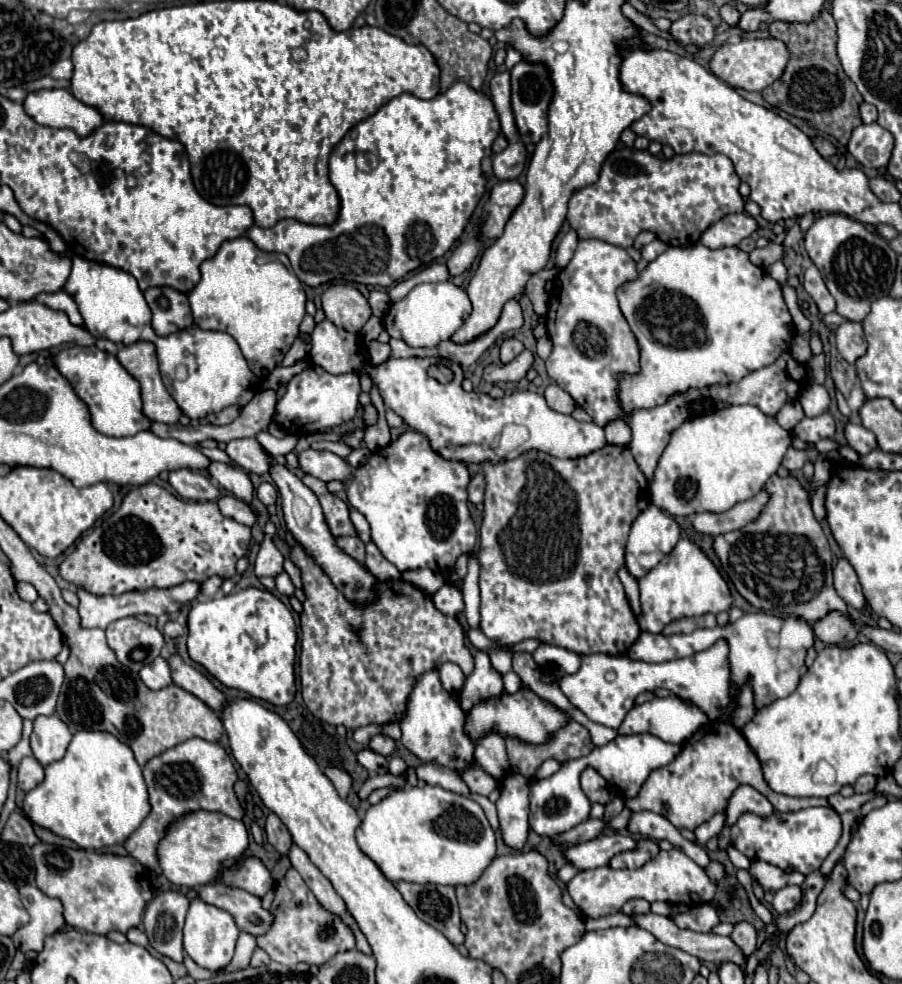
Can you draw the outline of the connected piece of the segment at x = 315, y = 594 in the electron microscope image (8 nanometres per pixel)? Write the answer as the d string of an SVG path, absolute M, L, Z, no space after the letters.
M300 546L292 550L292 562L302 570L304 580L304 612L300 614L300 628L302 628L302 652L300 652L300 680L302 680L302 698L308 710L328 722L328 724L342 724L346 728L386 722L400 722L406 712L408 694L414 686L416 676L444 664L456 662L464 676L470 676L474 670L474 658L466 648L466 636L462 626L456 618L444 616L438 612L428 598L428 594L420 592L416 586L404 580L396 582L378 582L376 592L378 600L366 606L352 606L330 582L330 578L304 554Z

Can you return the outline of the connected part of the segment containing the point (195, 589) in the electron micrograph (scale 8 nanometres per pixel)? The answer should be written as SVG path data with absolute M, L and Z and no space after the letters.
M184 582L184 584L178 584L174 588L166 588L166 590L146 590L146 592L128 592L128 594L122 594L122 596L96 596L96 594L90 594L86 592L84 588L78 588L78 598L80 598L80 618L82 618L82 626L84 628L106 628L108 624L120 620L120 618L126 618L126 616L136 616L136 614L154 614L154 616L160 616L160 614L172 614L172 612L178 612L182 604L190 602L190 600L196 600L200 596L200 582Z

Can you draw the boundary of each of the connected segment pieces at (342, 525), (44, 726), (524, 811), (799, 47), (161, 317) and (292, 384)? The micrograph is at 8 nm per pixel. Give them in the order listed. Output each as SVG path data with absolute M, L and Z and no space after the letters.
M304 474L302 482L318 496L322 510L324 510L324 518L332 530L334 536L358 536L354 530L354 524L350 520L350 512L348 512L348 504L342 502L338 496L334 496L332 492L328 492L326 482Z
M38 716L34 720L34 732L30 736L30 748L34 752L34 758L48 766L48 762L56 762L64 756L64 750L68 748L68 742L72 740L72 734L64 722L56 716Z
M516 772L508 774L502 782L502 796L496 802L498 818L500 818L500 832L506 846L520 850L528 838L528 780Z
M824 12L810 24L772 22L770 36L786 42L790 60L784 74L772 86L762 90L764 100L770 106L804 120L820 134L832 136L842 146L846 146L852 130L862 124L858 114L862 96L856 90L854 82L844 74L840 60L836 56L836 24L832 14Z
M162 286L162 288L148 288L144 296L152 310L152 328L156 330L156 334L168 336L192 326L192 310L188 306L186 294Z
M310 366L308 370L296 374L288 384L280 400L274 408L276 424L292 436L308 436L314 432L322 432L334 426L342 426L354 418L358 410L358 394L360 394L360 380L358 374L328 374L320 366Z

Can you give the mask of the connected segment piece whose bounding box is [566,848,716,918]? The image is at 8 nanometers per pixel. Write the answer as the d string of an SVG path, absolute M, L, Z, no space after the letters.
M674 848L670 852L660 852L646 866L638 870L614 870L610 866L578 872L568 884L568 894L580 908L582 918L602 918L620 912L620 908L632 898L644 898L648 902L662 900L672 906L694 906L694 896L698 894L698 906L706 904L716 894L716 884L708 878L704 868L700 868L682 850Z

